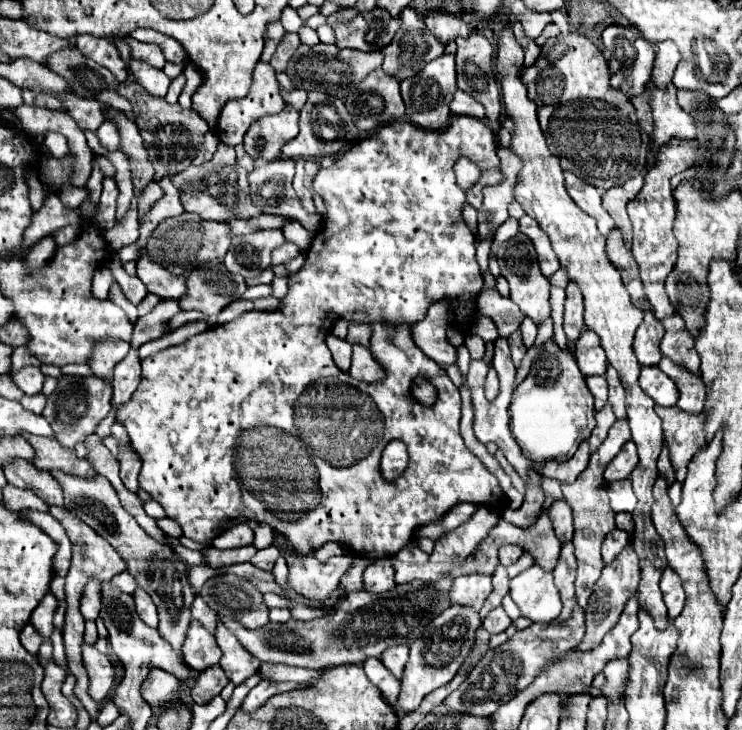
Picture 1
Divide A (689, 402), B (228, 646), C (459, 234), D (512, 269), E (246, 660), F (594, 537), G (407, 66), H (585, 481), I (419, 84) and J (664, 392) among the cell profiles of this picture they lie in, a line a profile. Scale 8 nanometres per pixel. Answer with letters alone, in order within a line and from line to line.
A
B E
C
D
F H
G
I
J

